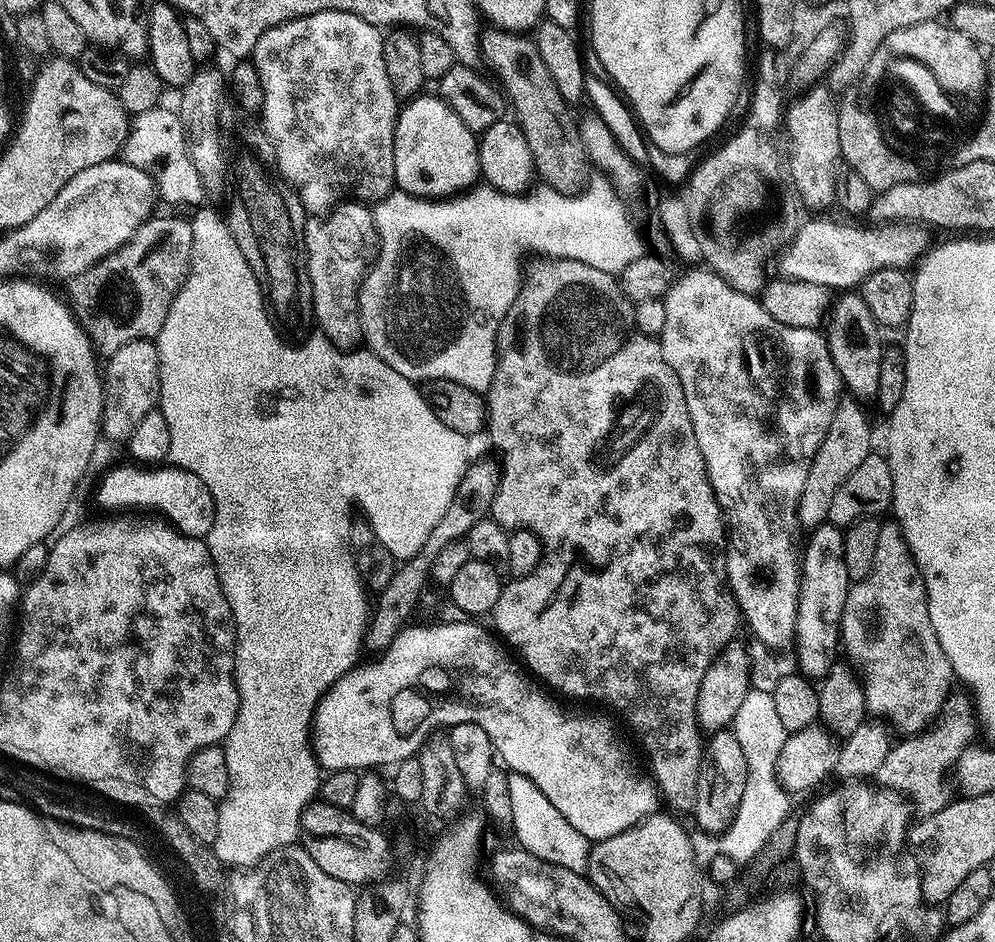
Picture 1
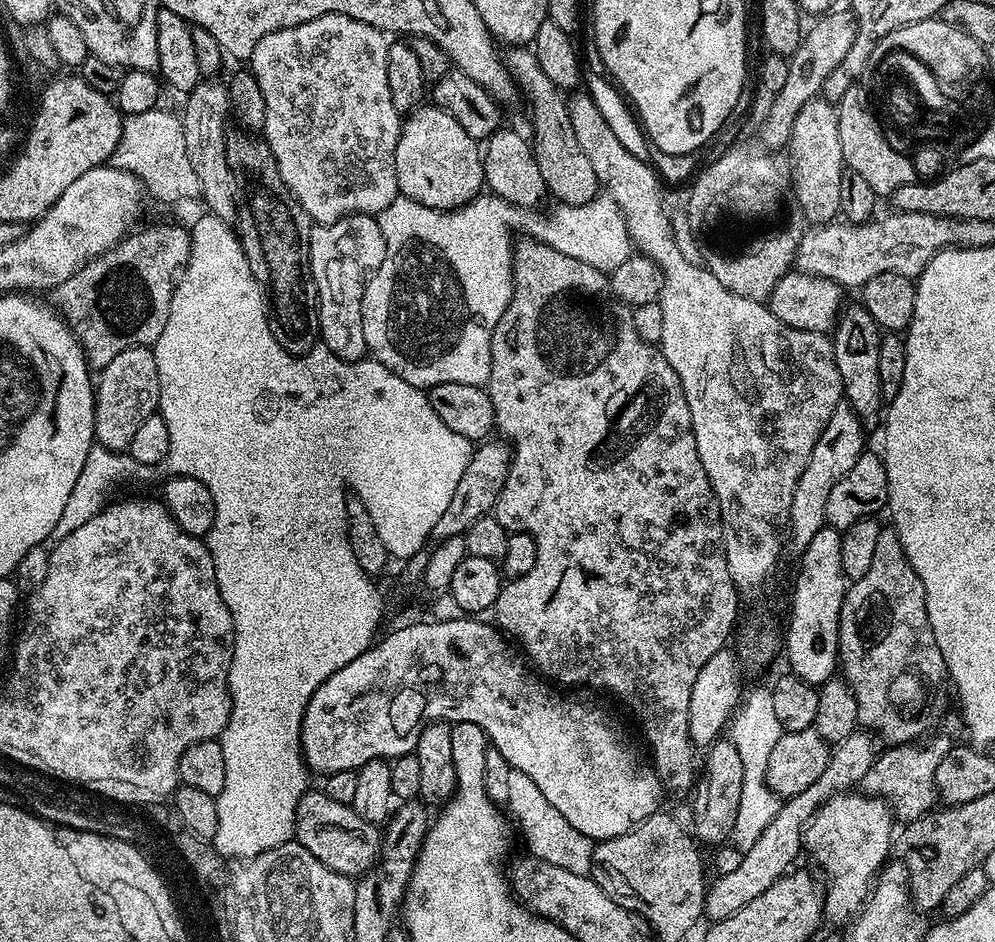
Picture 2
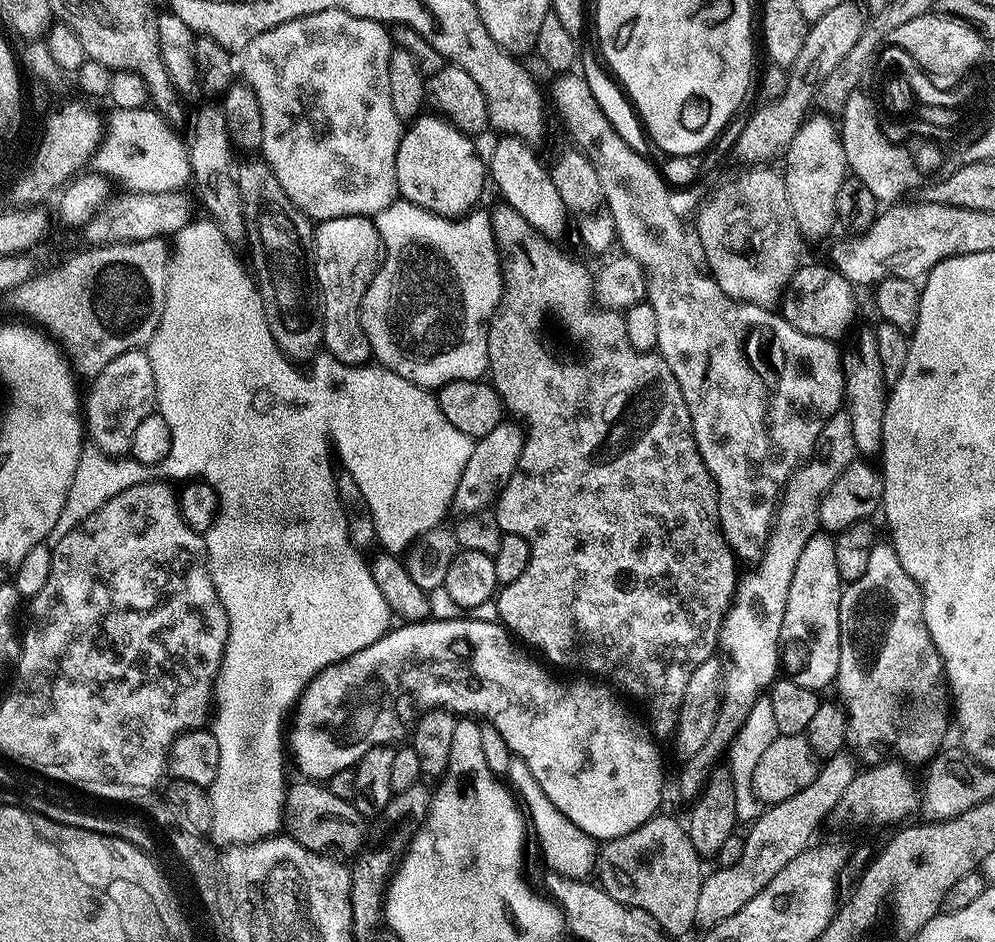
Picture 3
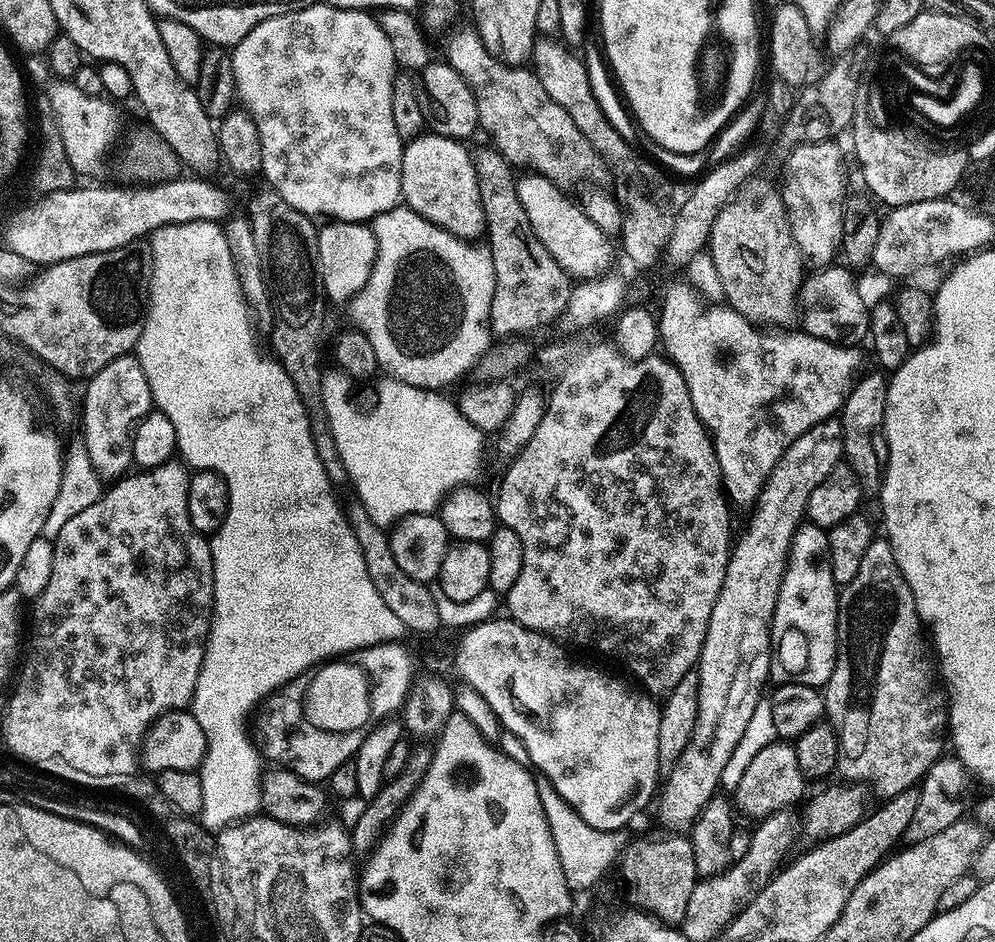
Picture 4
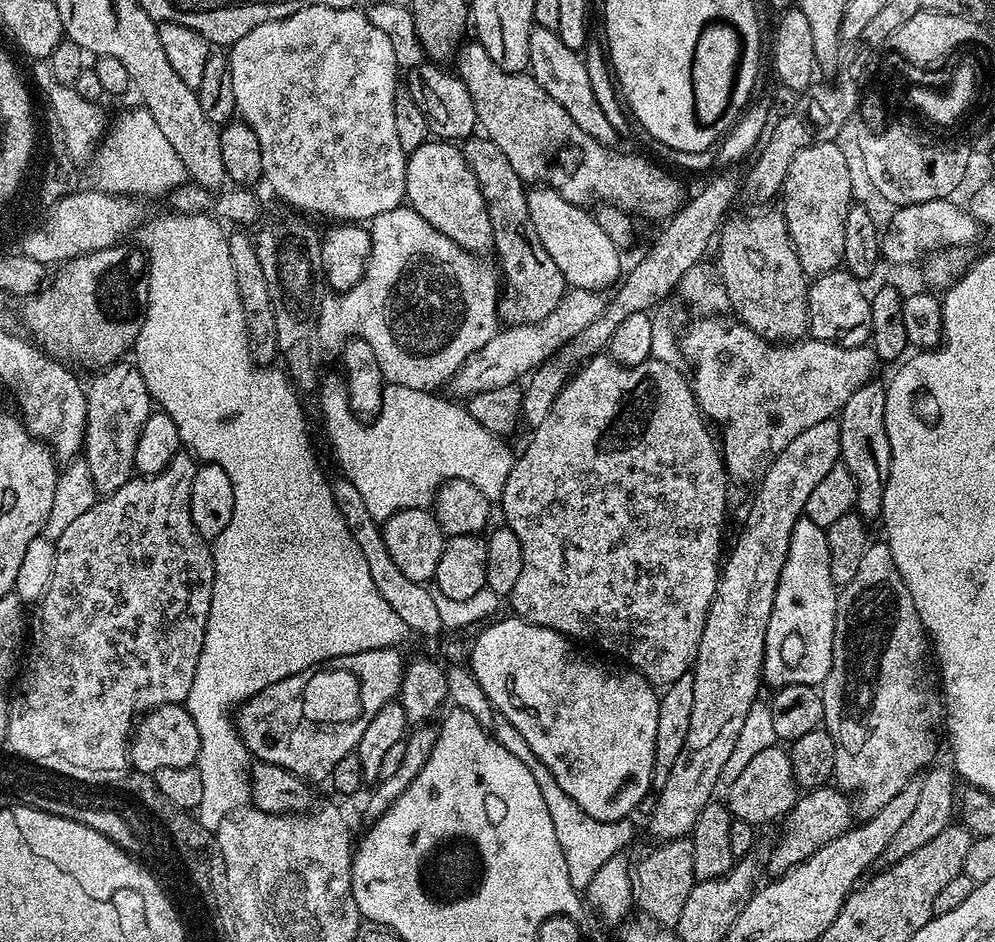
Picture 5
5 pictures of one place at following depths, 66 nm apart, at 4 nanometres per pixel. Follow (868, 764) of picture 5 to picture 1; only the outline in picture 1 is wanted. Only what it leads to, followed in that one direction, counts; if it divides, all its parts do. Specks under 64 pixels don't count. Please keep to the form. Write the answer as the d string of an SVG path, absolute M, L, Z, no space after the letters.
M895 518L885 519L880 525L878 547L870 574L849 587L840 619L840 638L843 651L845 648L853 656L853 661L860 660L858 668L863 673L864 697L869 713L883 714L893 725L896 723L904 734L923 732L936 719L942 702L953 687L954 673L950 658L946 658L946 650L942 650L942 642L938 642L938 634L934 634L934 622L930 622L926 586L920 567L914 562L910 546Z

